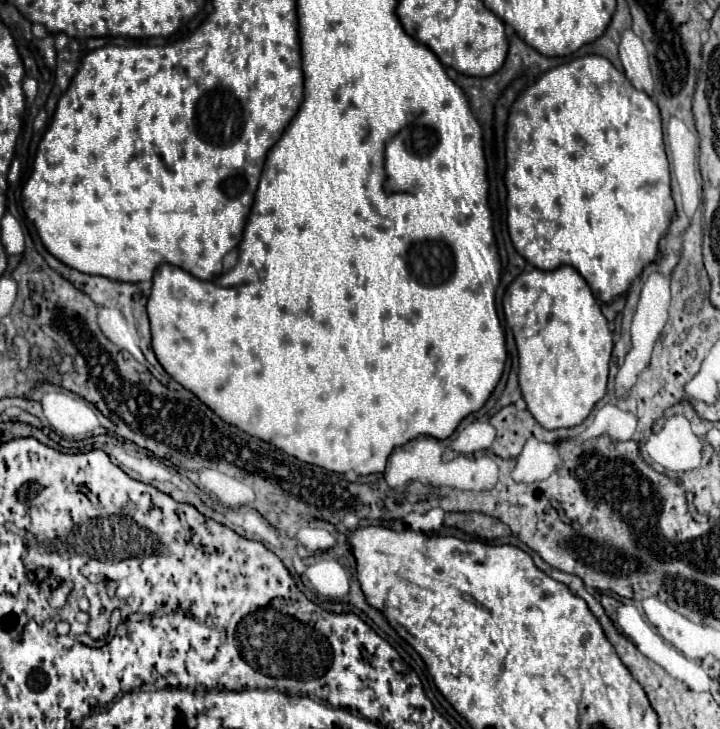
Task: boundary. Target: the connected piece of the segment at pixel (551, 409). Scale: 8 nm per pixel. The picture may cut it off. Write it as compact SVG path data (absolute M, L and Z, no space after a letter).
M564 265L556 271L524 271L508 287L503 298L506 323L514 334L519 357L519 387L532 417L544 429L562 429L580 425L592 411L592 407L606 395L610 355L613 350L613 334L608 321L600 311L588 283L582 275Z

